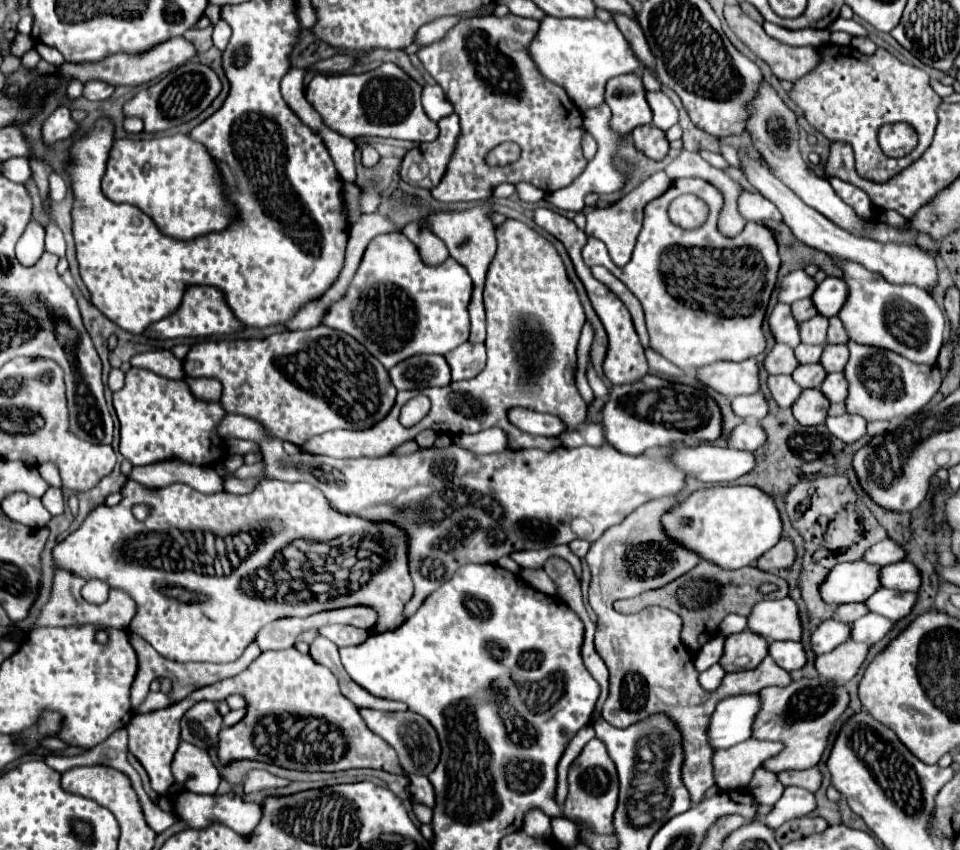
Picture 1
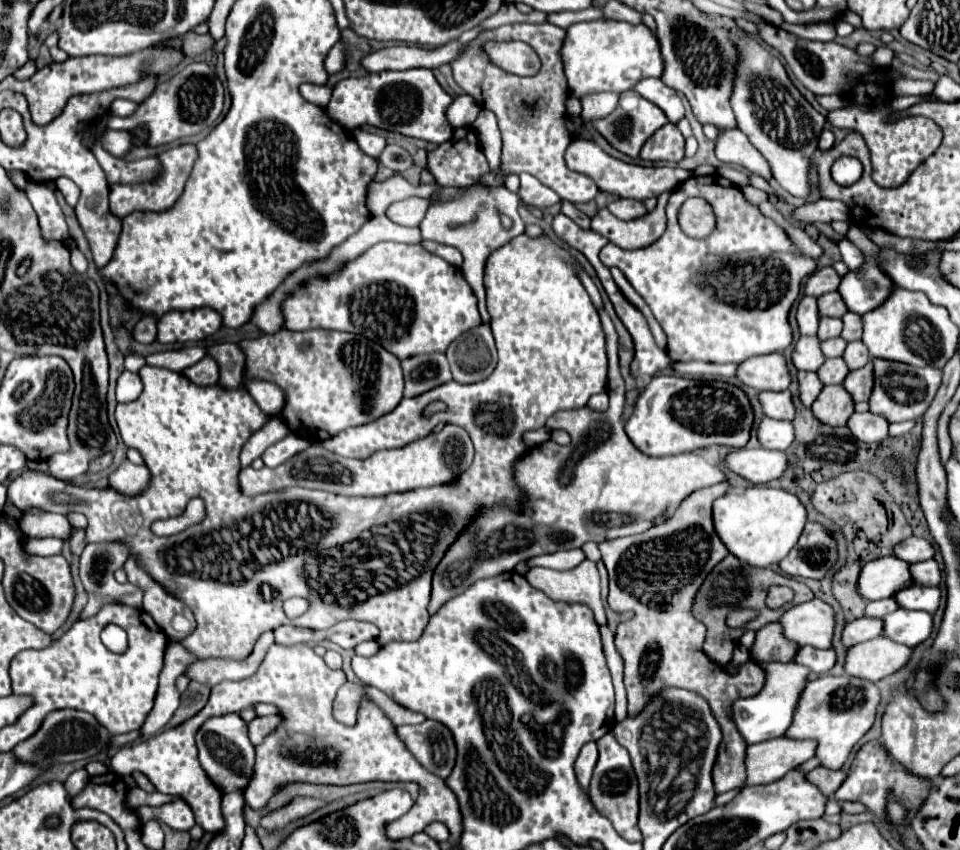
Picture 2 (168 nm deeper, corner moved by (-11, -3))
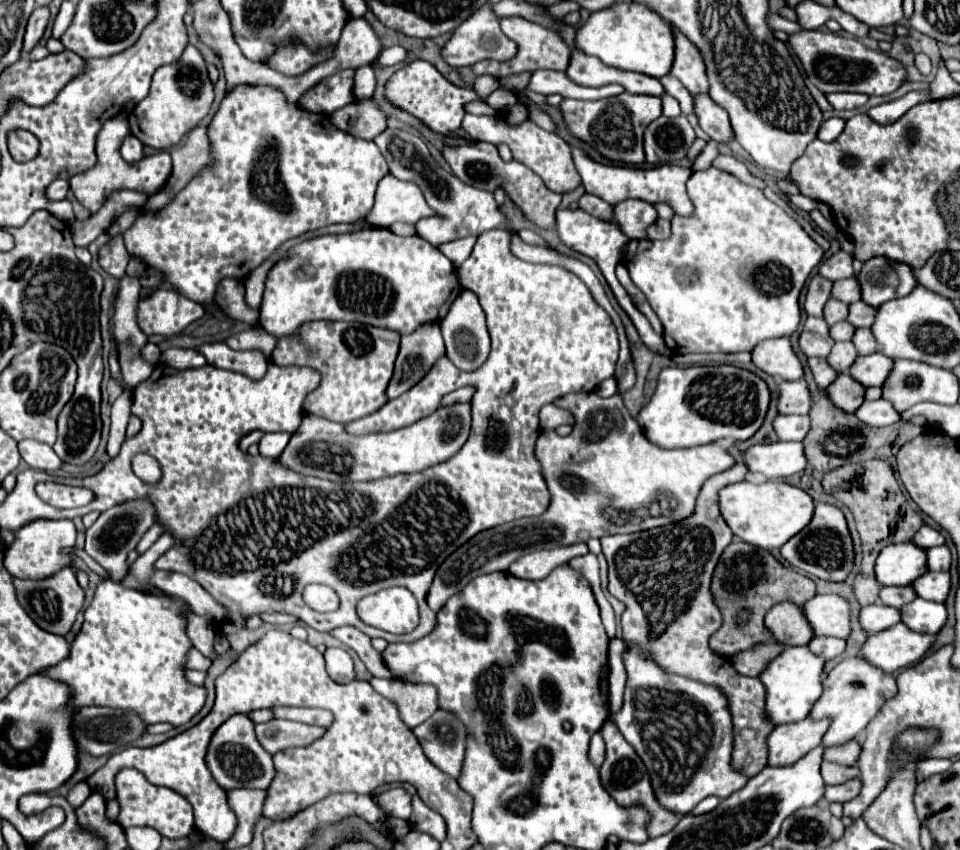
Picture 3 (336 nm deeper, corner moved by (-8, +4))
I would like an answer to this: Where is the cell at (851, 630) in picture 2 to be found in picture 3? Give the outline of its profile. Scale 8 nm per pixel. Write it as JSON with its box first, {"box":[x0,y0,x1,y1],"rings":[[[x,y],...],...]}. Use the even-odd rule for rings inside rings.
{"box":[859,603,901,635],"rings":[[[883,603],[881,605],[867,605],[861,609],[859,621],[861,621],[861,627],[873,635],[873,633],[893,627],[895,623],[901,623],[901,611],[895,607],[883,605]]]}

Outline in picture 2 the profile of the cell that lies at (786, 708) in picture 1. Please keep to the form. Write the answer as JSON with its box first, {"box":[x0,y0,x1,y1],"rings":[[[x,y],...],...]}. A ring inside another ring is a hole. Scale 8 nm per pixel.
{"box":[786,676,880,770],"rings":[[[820,676],[806,684],[796,704],[794,718],[786,730],[786,738],[816,740],[816,756],[828,770],[840,770],[854,744],[866,734],[876,716],[880,692],[876,684],[852,676]]]}

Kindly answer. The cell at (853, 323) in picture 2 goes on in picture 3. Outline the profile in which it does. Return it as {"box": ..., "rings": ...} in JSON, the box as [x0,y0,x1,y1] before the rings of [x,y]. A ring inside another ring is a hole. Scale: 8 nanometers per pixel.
{"box":[847,301,877,327],"rings":[[[857,301],[857,303],[851,303],[847,321],[853,323],[855,327],[871,327],[875,321],[875,315],[877,315],[875,307],[867,305],[865,301]]]}

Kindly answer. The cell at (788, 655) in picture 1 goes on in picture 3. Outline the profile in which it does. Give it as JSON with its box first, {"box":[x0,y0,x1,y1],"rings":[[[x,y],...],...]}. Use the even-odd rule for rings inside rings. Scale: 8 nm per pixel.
{"box":[809,637,845,659],"rings":[[[813,637],[809,643],[809,649],[815,655],[821,655],[823,659],[833,659],[837,655],[843,653],[845,649],[845,639],[837,639],[837,637]]]}

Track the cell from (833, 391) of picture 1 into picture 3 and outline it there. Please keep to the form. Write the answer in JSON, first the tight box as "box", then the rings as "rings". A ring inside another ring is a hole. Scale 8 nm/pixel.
{"box":[849,353,895,387],"rings":[[[871,353],[871,355],[859,357],[849,369],[849,373],[865,387],[881,387],[887,381],[893,365],[895,361],[885,357],[883,353]]]}

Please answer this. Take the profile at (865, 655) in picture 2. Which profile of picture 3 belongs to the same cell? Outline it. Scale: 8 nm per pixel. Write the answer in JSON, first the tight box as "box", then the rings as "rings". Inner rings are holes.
{"box":[861,623,937,673],"rings":[[[897,623],[881,633],[875,633],[867,639],[861,649],[861,655],[869,659],[875,667],[883,667],[883,671],[895,673],[903,667],[909,667],[925,657],[925,653],[933,647],[937,635],[917,633]]]}

